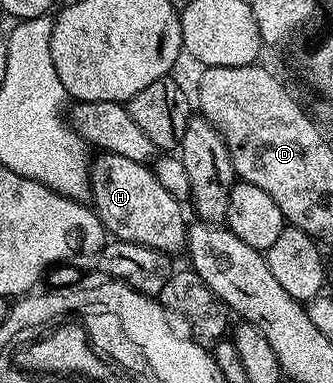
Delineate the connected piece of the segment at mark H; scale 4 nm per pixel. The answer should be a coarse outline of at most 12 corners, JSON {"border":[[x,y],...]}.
{"border":[[101,152],[91,207],[110,237],[185,247],[182,201],[149,164]]}

